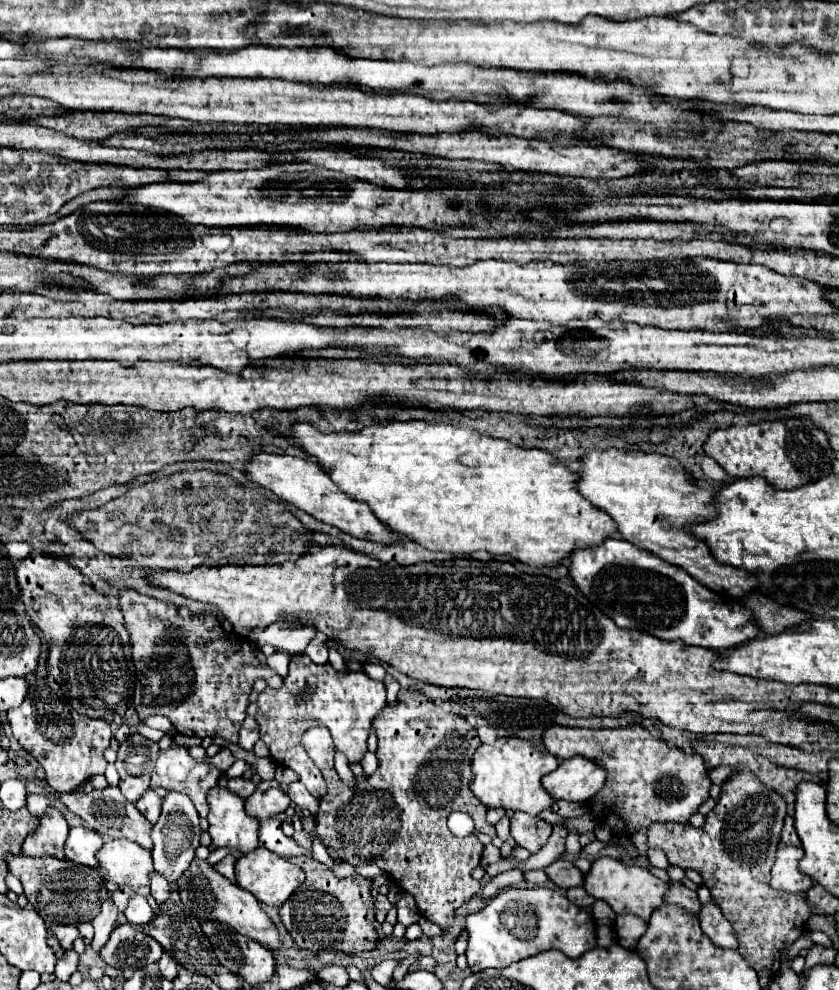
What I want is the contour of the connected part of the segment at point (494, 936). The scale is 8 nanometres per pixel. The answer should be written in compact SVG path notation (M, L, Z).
M543 887L499 891L499 895L491 897L481 911L467 915L465 927L469 931L465 955L473 973L479 973L487 967L501 969L547 949L559 949L571 959L577 959L597 945L593 917L569 903L569 899L559 891Z

